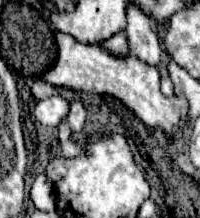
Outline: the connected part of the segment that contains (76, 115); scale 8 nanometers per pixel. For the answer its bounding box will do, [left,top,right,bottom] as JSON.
[67,102,85,134]

